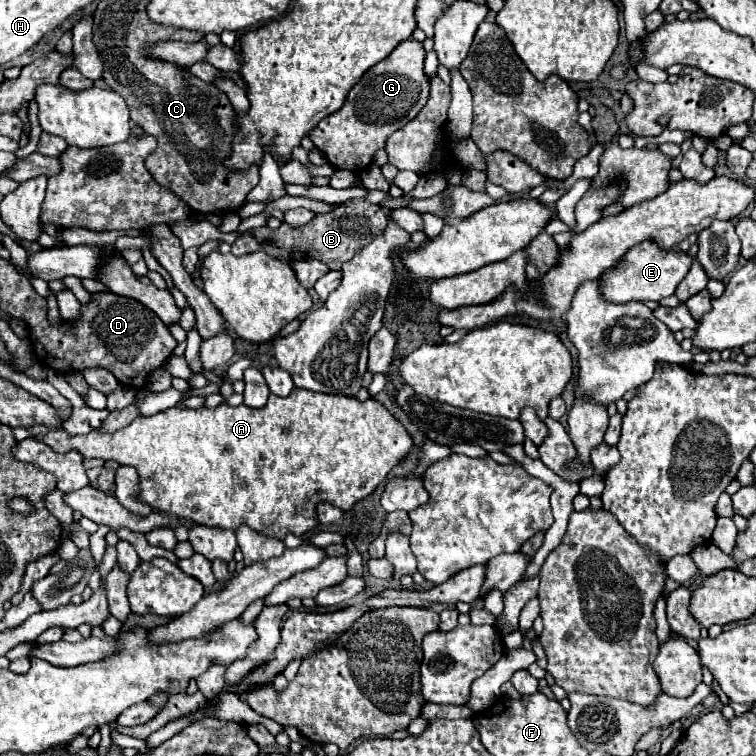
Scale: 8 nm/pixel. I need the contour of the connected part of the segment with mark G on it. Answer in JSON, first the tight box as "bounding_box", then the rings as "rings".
{"bounding_box":[310,38,430,174],"rings":[[[408,38],[394,52],[372,66],[360,82],[350,90],[344,106],[324,118],[312,132],[310,140],[326,160],[338,170],[350,170],[354,174],[370,166],[376,150],[384,148],[386,136],[400,130],[404,124],[414,120],[426,106],[430,94],[430,80],[424,72],[424,48],[420,42]]]}

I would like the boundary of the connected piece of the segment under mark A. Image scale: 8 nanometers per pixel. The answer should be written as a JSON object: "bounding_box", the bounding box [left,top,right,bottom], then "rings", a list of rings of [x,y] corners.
{"bounding_box":[38,388,412,540],"rings":[[[294,388],[290,396],[286,398],[278,398],[274,394],[270,394],[268,402],[264,408],[248,408],[248,406],[238,406],[238,408],[232,408],[228,406],[226,402],[216,406],[216,408],[198,408],[198,410],[192,410],[192,408],[168,408],[168,410],[162,410],[154,416],[138,416],[134,418],[132,424],[128,424],[126,428],[120,428],[116,430],[114,434],[102,434],[98,430],[92,430],[90,434],[86,436],[68,436],[64,430],[56,430],[56,432],[50,432],[46,436],[38,436],[38,440],[46,442],[50,448],[54,448],[56,452],[70,452],[70,450],[76,450],[80,452],[82,456],[86,458],[100,458],[100,460],[116,460],[118,464],[124,464],[124,466],[134,466],[138,470],[138,476],[140,476],[140,500],[148,502],[154,510],[162,510],[162,512],[168,512],[168,514],[176,514],[176,516],[184,516],[184,518],[190,518],[192,522],[198,522],[198,524],[206,524],[206,526],[212,526],[212,528],[228,528],[228,530],[236,530],[240,524],[248,524],[252,530],[260,532],[260,534],[266,534],[266,536],[274,536],[274,538],[280,538],[284,540],[286,534],[296,534],[296,536],[302,536],[302,534],[308,534],[316,524],[318,524],[318,518],[316,518],[316,506],[320,502],[330,502],[334,506],[338,506],[340,510],[350,510],[358,500],[366,498],[368,494],[374,492],[374,488],[382,482],[382,478],[386,478],[386,474],[410,452],[412,448],[412,438],[410,434],[402,428],[402,424],[376,400],[368,398],[364,402],[358,402],[356,398],[350,398],[350,396],[336,396],[336,394],[316,394],[316,392],[310,392],[310,390],[300,390],[300,388]]]}

